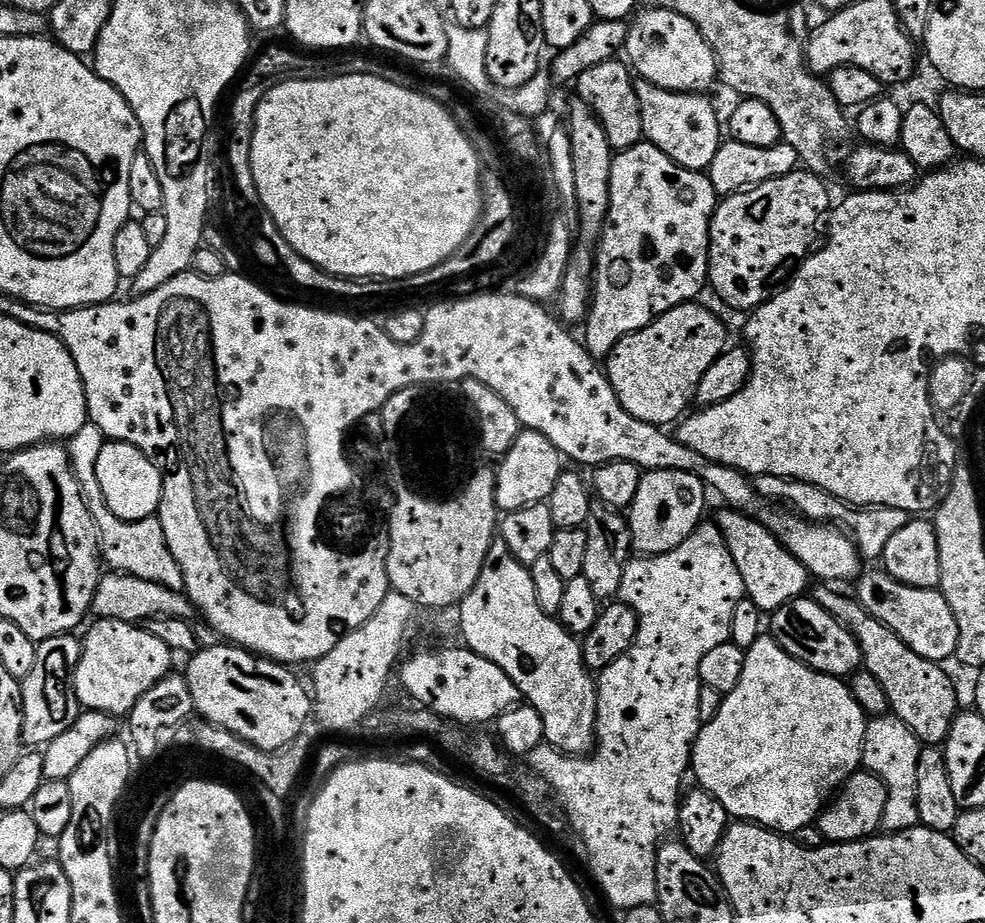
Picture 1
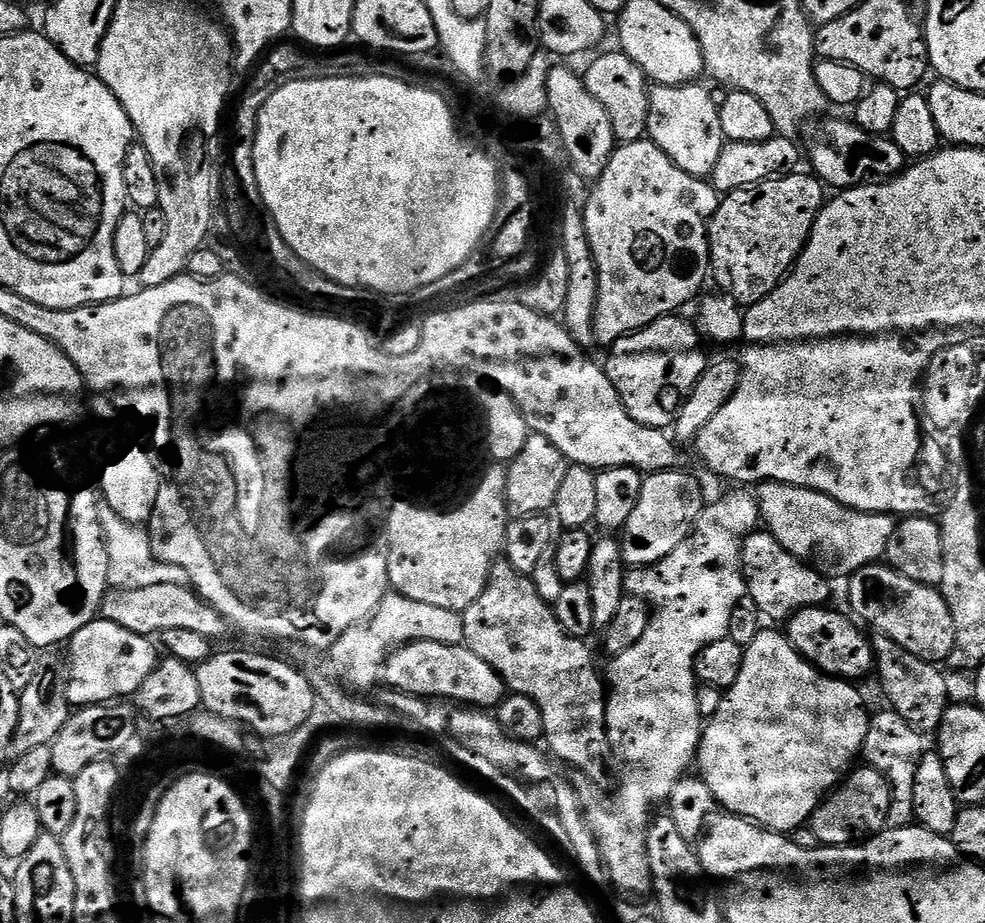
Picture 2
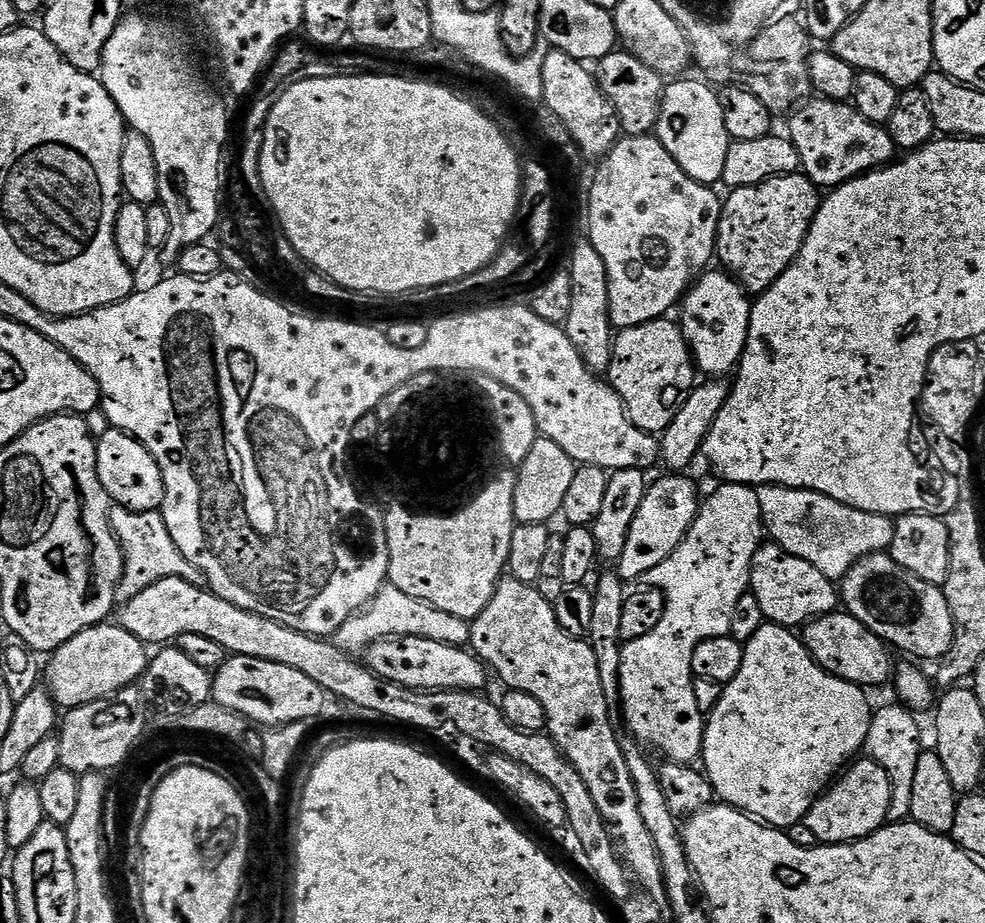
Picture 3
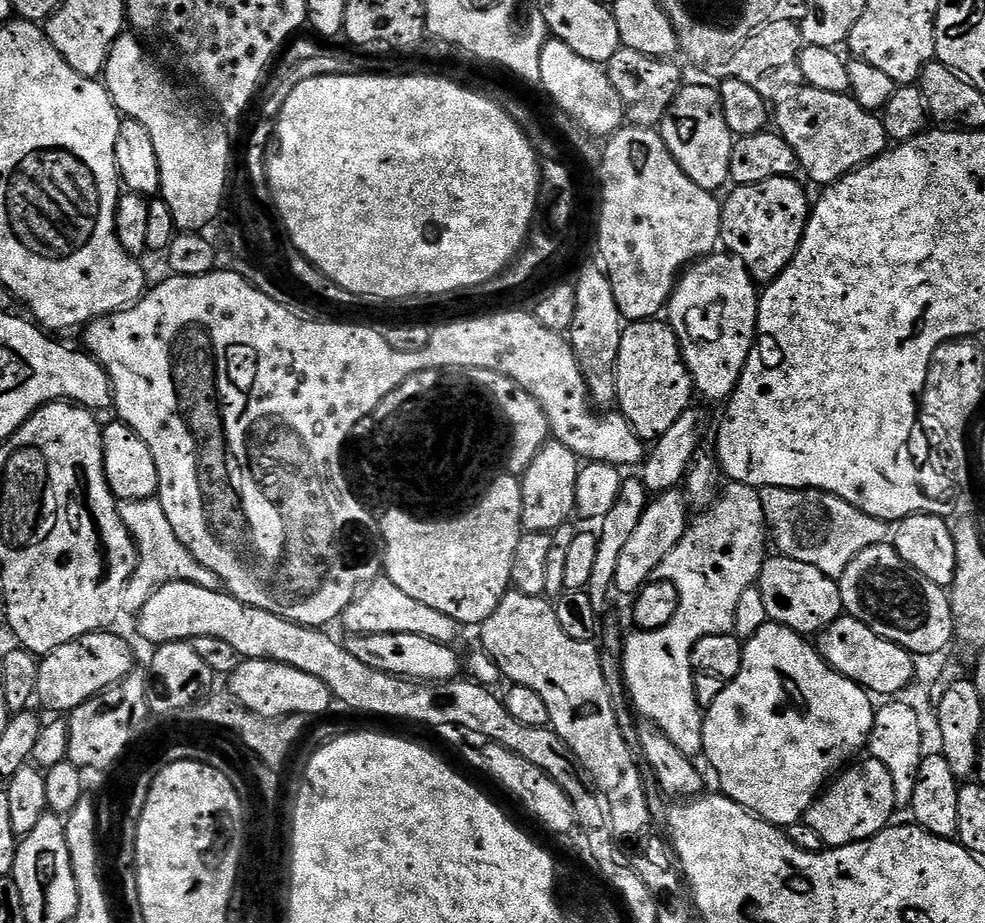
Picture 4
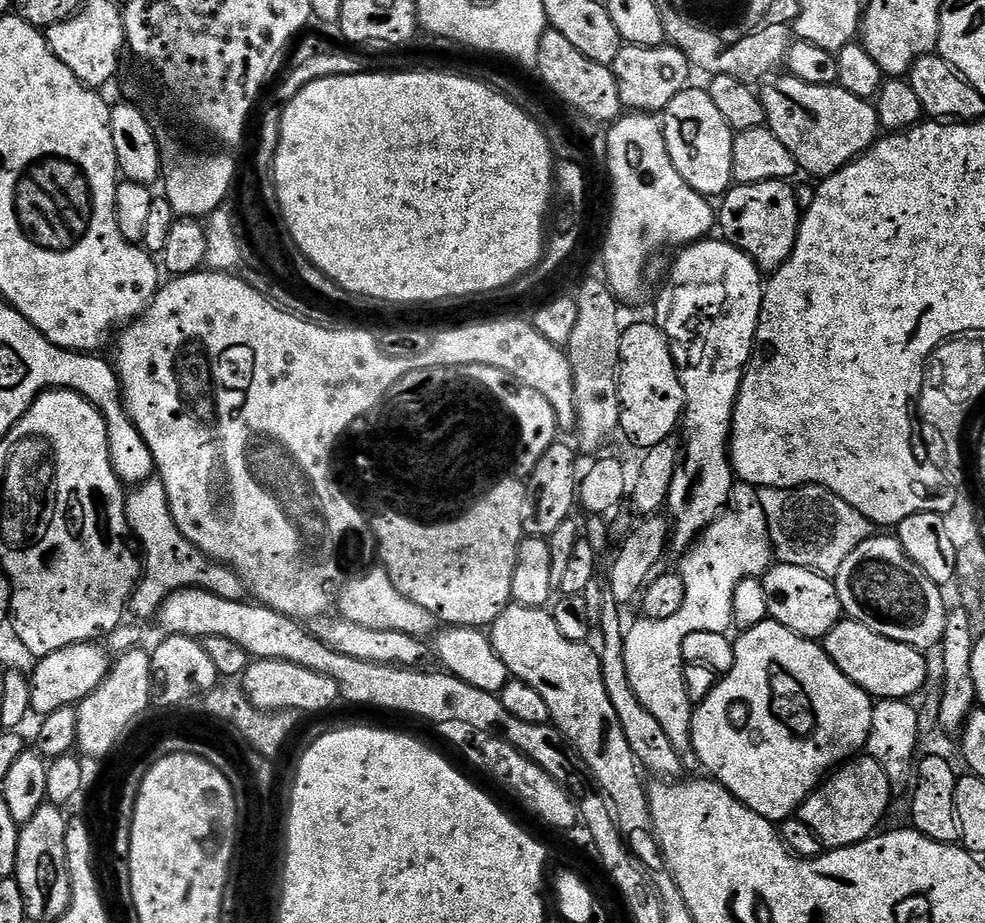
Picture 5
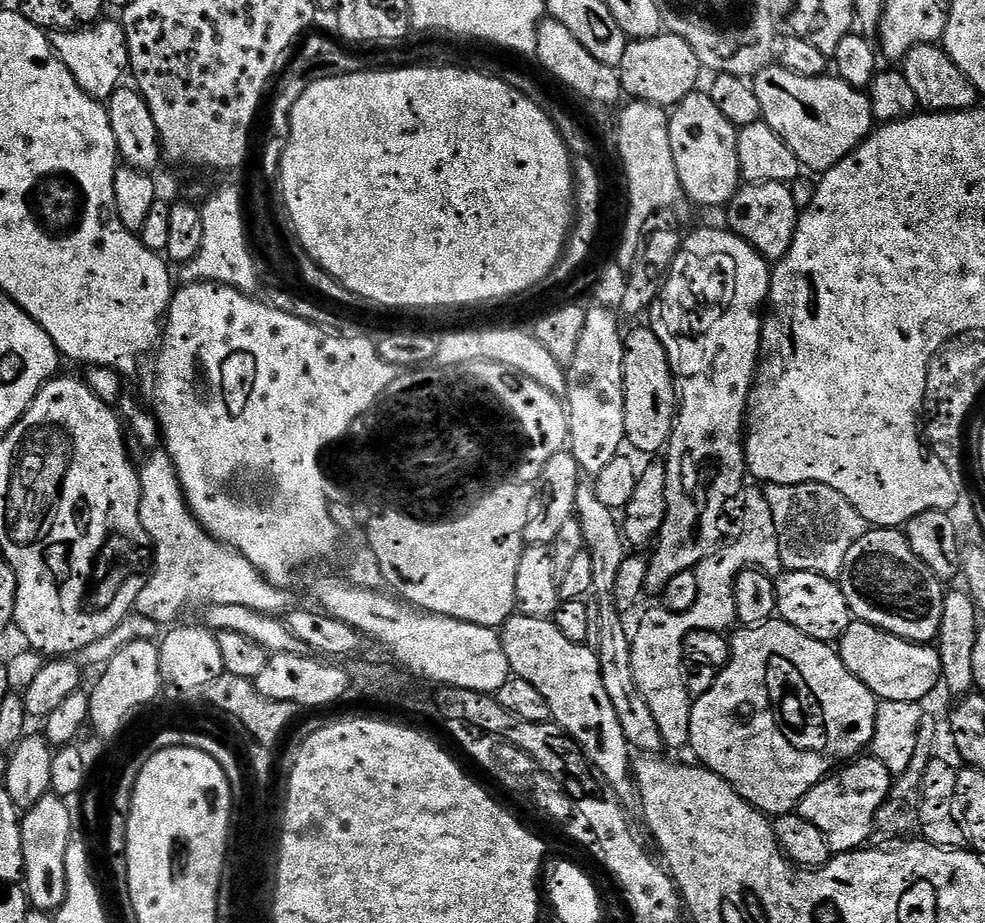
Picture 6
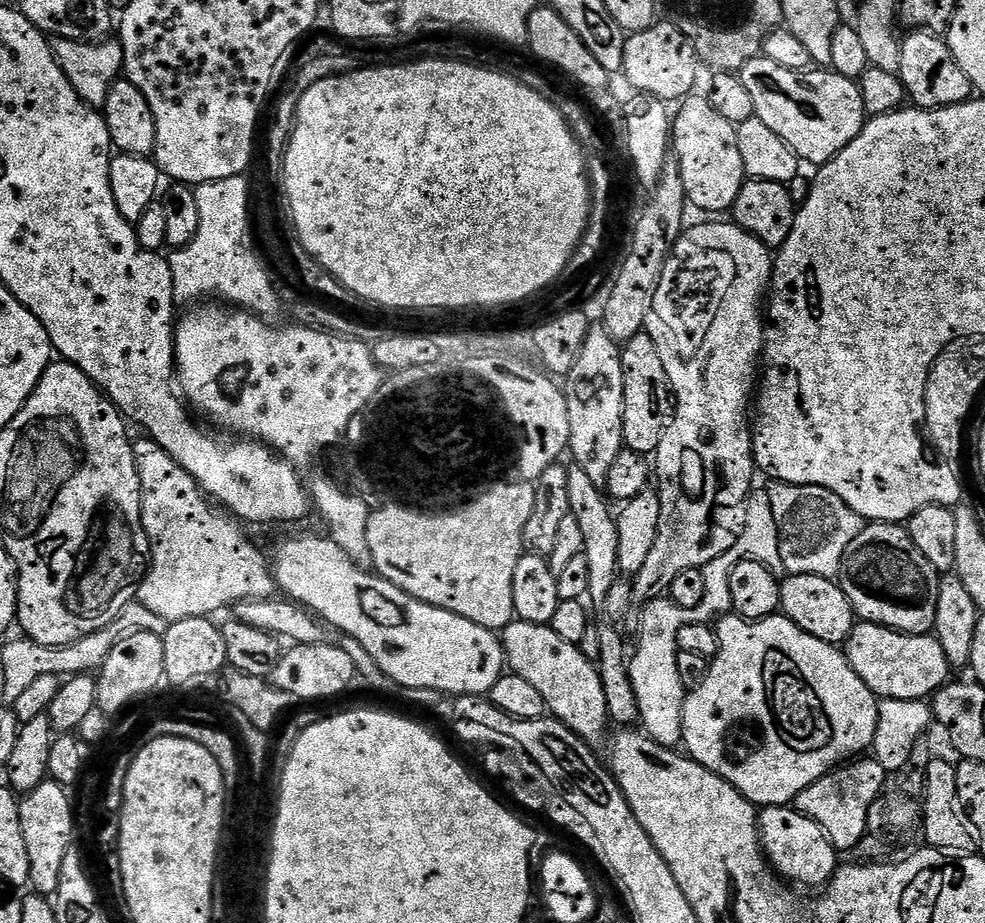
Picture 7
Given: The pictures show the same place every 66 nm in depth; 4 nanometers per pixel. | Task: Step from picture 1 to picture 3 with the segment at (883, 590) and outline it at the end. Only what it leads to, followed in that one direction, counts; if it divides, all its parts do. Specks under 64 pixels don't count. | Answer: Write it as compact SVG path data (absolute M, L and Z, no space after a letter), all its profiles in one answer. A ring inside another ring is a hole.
M875 552L862 557L845 574L842 581L842 604L848 613L858 618L858 622L881 636L885 644L893 649L901 648L908 655L905 657L917 661L943 660L956 633L943 587L922 582L922 578L910 574L910 570L902 570L902 566L898 566L898 562L894 562L888 552Z

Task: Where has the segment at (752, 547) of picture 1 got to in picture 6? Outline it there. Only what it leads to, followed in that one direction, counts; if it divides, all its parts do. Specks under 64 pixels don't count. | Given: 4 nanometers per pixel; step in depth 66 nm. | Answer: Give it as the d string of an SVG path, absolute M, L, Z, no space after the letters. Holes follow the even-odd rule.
M785 571L776 580L776 611L779 619L794 626L794 630L824 644L839 641L846 626L850 626L854 619L846 602L846 594L842 594L839 583L827 576L809 572Z

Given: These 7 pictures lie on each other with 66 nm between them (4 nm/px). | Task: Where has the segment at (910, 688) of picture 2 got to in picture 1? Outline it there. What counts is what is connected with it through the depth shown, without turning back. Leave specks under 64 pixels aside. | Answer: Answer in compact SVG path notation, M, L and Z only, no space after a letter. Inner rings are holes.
M824 582L817 583L811 589L811 599L816 600L822 610L838 618L838 622L854 634L860 644L863 671L880 683L888 699L889 709L898 719L906 722L906 726L910 726L910 730L914 730L916 737L925 745L943 745L952 729L952 722L958 715L956 688L952 685L951 678L940 669L943 667L937 661L914 654L914 650L910 650L910 646L906 646L906 642L902 642L894 630L875 620L859 600L851 595L843 596L832 588L835 587Z

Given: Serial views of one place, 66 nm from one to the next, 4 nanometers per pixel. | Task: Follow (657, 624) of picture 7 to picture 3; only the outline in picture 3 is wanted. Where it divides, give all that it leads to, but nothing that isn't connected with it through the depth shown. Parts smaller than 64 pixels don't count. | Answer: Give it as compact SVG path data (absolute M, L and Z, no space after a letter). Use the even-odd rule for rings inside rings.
M727 482L719 486L721 488L703 497L696 520L684 541L666 559L658 562L654 570L642 577L647 587L656 588L664 595L662 622L658 622L650 634L627 641L620 649L620 703L624 724L628 727L625 729L641 745L657 748L665 756L663 759L673 764L691 765L701 759L706 716L698 710L698 701L694 698L692 655L697 646L706 642L706 638L729 635L734 605L749 591L754 554L766 536L756 488Z

